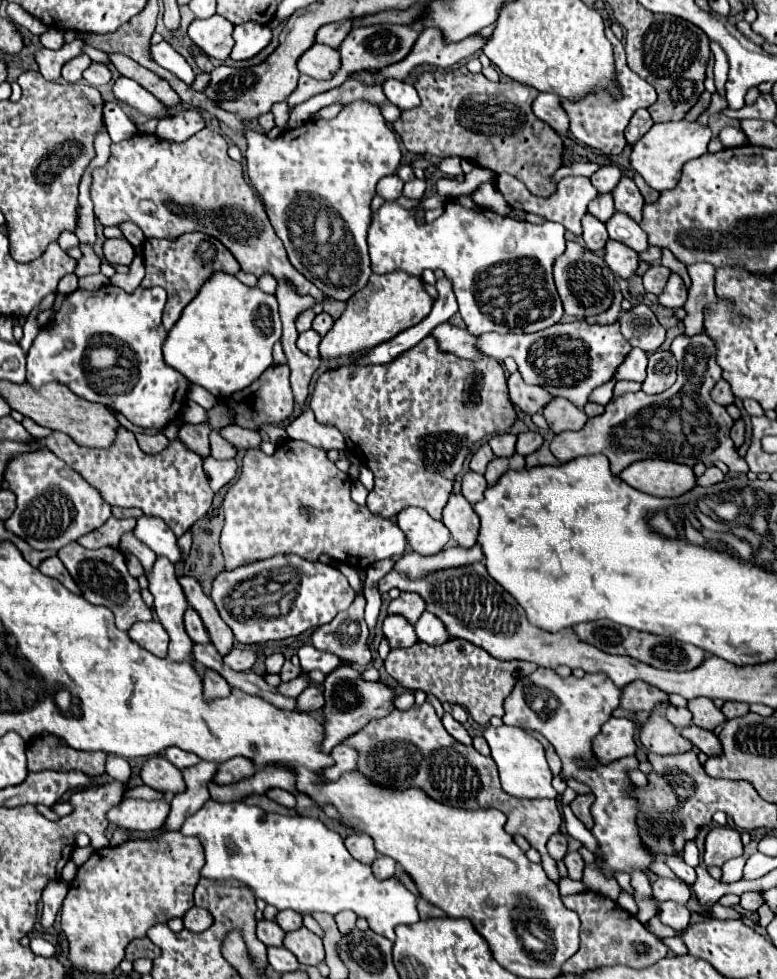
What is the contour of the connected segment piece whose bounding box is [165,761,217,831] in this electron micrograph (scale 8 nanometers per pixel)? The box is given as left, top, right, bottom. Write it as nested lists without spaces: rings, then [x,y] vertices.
[[[201,761],[193,769],[183,771],[183,779],[187,783],[187,791],[177,793],[171,801],[171,813],[165,821],[165,827],[169,831],[179,831],[183,821],[193,815],[197,809],[203,807],[203,803],[209,799],[207,785],[211,783],[215,775],[217,765],[209,765],[209,761]]]

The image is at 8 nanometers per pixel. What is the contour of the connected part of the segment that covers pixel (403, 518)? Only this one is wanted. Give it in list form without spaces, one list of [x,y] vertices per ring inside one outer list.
[[[407,507],[397,515],[397,525],[407,537],[413,551],[421,555],[433,555],[441,551],[451,539],[449,531],[441,521],[435,521],[419,507]]]

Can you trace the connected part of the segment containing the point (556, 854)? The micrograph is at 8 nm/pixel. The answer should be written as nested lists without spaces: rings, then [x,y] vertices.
[[[563,833],[553,835],[553,837],[549,839],[549,843],[547,843],[547,851],[549,851],[549,855],[551,855],[555,861],[561,861],[561,859],[565,857],[565,853],[567,853],[567,837],[565,837]]]

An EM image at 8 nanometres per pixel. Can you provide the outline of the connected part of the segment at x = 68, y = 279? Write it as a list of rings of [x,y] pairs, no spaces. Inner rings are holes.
[[[65,275],[61,281],[59,281],[59,287],[57,287],[57,293],[59,295],[67,295],[71,291],[77,289],[77,275]]]

